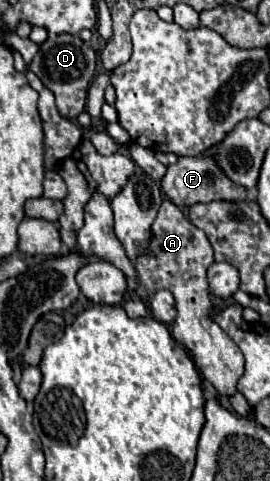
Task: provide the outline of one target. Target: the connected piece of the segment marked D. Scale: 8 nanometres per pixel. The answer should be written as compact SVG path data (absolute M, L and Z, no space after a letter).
M57 34L57 36L49 36L39 46L39 52L35 54L35 58L29 64L29 70L33 74L37 74L37 78L43 82L43 86L55 94L59 114L73 120L85 108L87 90L95 76L95 62L97 62L95 52L79 36Z

